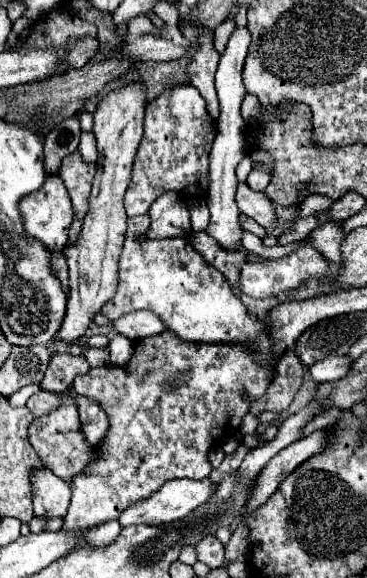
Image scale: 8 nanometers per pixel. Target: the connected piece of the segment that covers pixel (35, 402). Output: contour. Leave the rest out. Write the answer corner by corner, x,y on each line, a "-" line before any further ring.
37,392
35,396
29,398
27,408
29,408
35,416
43,416
43,414
53,412
53,408
57,408
57,404
59,404
59,396
57,396
57,394

